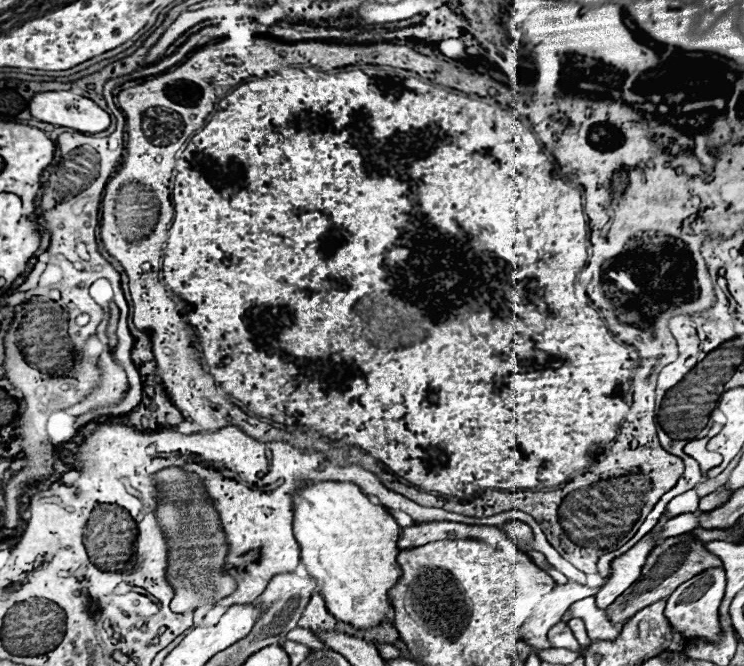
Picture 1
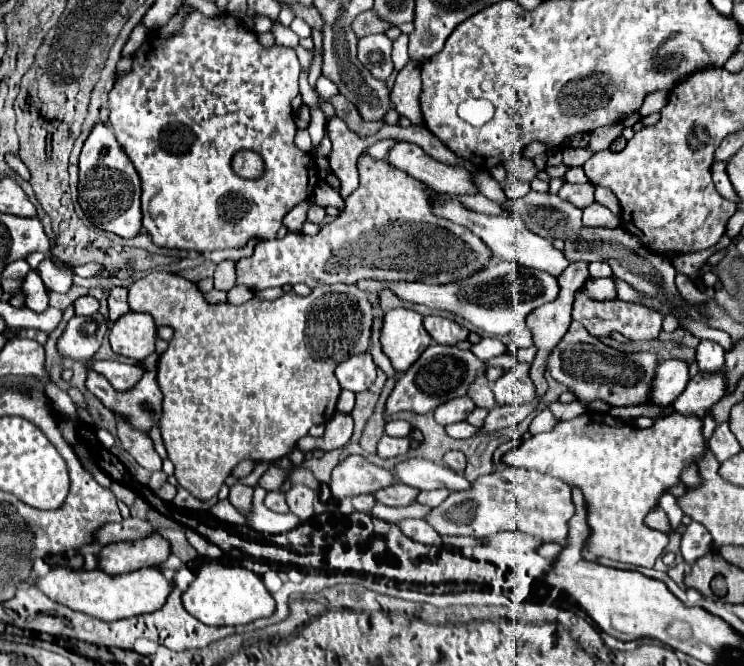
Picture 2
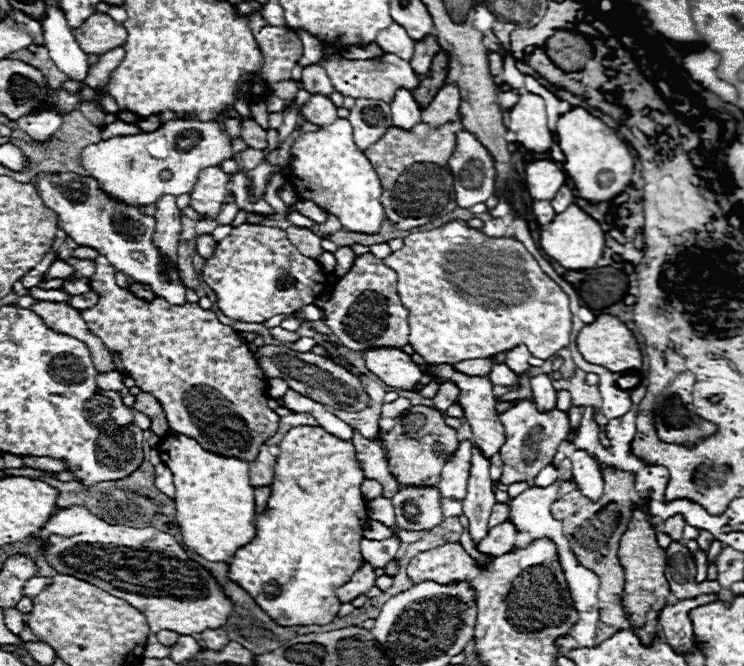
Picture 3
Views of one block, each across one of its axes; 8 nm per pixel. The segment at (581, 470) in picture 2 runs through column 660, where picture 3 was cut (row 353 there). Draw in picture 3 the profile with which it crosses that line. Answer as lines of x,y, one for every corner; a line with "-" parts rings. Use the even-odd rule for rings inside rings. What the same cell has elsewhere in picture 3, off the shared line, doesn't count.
452,220
426,232
408,234
402,250
392,252
384,262
398,274
398,294
410,314
410,346
430,364
492,358
520,344
526,344
532,356
546,360
570,342
572,312
568,296
542,272
534,256
516,238
490,238
470,228
466,220

